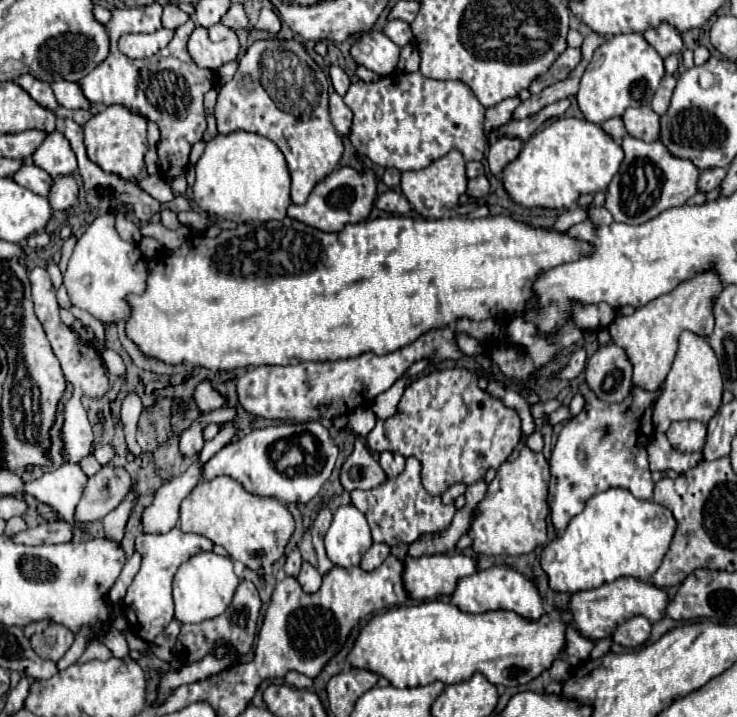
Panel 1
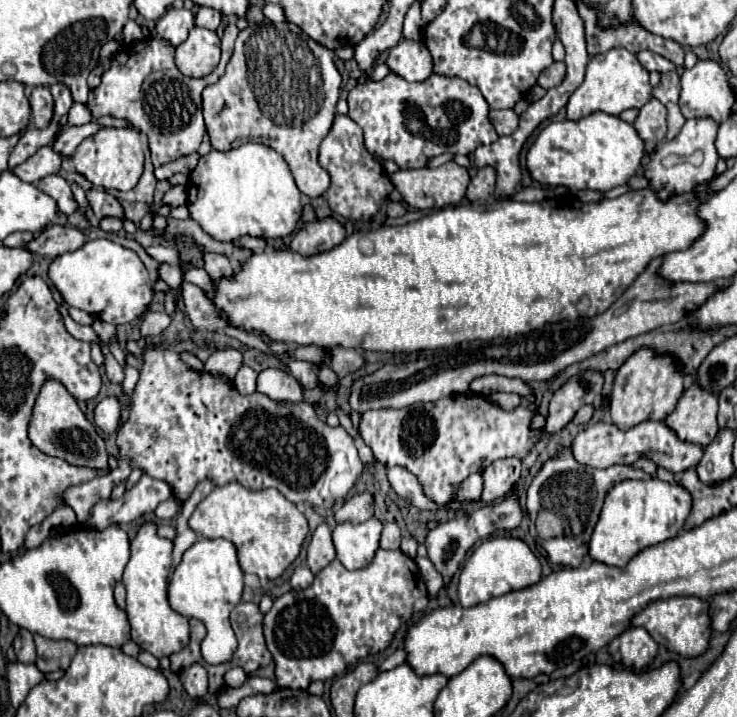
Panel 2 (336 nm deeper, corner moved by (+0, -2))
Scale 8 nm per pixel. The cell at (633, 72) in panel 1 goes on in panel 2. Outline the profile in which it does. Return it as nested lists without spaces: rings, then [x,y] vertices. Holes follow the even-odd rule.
[[[615,47],[607,53],[595,55],[587,63],[585,81],[581,87],[569,97],[567,103],[567,117],[577,121],[581,117],[587,117],[595,111],[603,111],[609,115],[619,115],[625,109],[641,109],[651,99],[651,83],[649,73],[643,69],[643,65],[637,61],[637,55],[627,51],[625,47]]]

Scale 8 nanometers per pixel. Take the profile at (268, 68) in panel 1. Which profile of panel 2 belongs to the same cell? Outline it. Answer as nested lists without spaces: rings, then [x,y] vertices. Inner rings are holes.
[[[261,21],[261,23],[251,23],[245,31],[239,31],[239,37],[237,37],[237,45],[235,45],[235,53],[231,57],[231,61],[227,63],[227,71],[225,75],[209,85],[205,91],[203,91],[203,117],[205,117],[205,125],[207,125],[207,133],[211,137],[211,145],[213,149],[217,151],[229,151],[241,143],[247,143],[247,141],[255,141],[255,143],[263,143],[267,147],[273,147],[279,155],[283,155],[283,159],[287,161],[291,173],[293,173],[293,179],[299,187],[301,193],[305,193],[307,197],[315,199],[315,197],[321,197],[327,187],[329,187],[329,173],[319,165],[319,145],[323,141],[323,137],[329,133],[331,129],[331,123],[333,123],[333,117],[335,117],[335,105],[337,105],[337,99],[339,99],[339,89],[341,89],[341,75],[333,63],[333,51],[319,45],[317,41],[313,41],[309,35],[305,35],[297,25],[293,23],[271,23],[271,21]]]

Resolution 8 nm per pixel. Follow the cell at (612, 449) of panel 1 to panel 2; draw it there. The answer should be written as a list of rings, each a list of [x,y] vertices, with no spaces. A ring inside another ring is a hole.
[[[563,447],[555,457],[543,463],[527,489],[527,513],[531,517],[529,531],[545,547],[551,563],[579,567],[587,555],[587,543],[597,523],[605,493],[625,479],[647,479],[643,469],[633,465],[613,465],[607,469],[595,469],[581,465],[573,457],[571,447]]]

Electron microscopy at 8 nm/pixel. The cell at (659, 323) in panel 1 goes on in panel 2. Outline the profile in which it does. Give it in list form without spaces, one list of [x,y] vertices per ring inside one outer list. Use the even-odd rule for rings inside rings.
[[[651,347],[637,349],[619,369],[611,393],[611,419],[619,429],[635,427],[643,421],[663,421],[683,393],[683,365],[671,353],[657,353]]]

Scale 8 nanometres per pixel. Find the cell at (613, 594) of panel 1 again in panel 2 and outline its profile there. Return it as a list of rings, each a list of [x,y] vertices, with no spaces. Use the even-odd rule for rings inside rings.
[[[669,597],[647,603],[633,619],[631,627],[643,627],[647,633],[669,651],[677,651],[683,657],[697,657],[709,643],[709,605],[699,597]]]

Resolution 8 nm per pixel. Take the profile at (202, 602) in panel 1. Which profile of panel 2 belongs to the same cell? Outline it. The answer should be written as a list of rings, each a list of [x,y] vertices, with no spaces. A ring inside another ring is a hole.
[[[201,539],[193,543],[173,573],[173,579],[169,583],[169,605],[179,615],[195,617],[205,623],[207,637],[201,643],[201,653],[203,659],[211,665],[229,661],[237,649],[237,637],[231,629],[229,615],[231,609],[241,601],[241,593],[243,571],[237,563],[235,547],[227,539]]]

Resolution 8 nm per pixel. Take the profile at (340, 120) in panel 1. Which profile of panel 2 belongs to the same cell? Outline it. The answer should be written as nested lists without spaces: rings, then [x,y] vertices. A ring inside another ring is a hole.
[[[335,115],[329,135],[321,141],[319,163],[331,175],[331,185],[327,189],[327,201],[333,213],[347,219],[369,219],[373,217],[383,199],[393,189],[389,177],[383,175],[381,163],[365,149],[361,127],[347,115]]]

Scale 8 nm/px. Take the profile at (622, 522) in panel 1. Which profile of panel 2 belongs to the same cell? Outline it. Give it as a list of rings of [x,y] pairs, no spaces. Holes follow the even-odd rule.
[[[657,477],[647,481],[621,481],[613,485],[605,497],[589,541],[589,557],[605,565],[625,567],[639,551],[677,537],[683,531],[689,511],[691,495],[677,483],[665,483]]]

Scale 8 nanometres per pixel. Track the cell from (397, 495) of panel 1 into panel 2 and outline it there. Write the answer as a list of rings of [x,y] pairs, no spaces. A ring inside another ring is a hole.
[[[363,491],[363,493],[355,493],[351,499],[345,501],[345,505],[335,513],[337,523],[363,523],[367,519],[373,517],[373,495]]]

